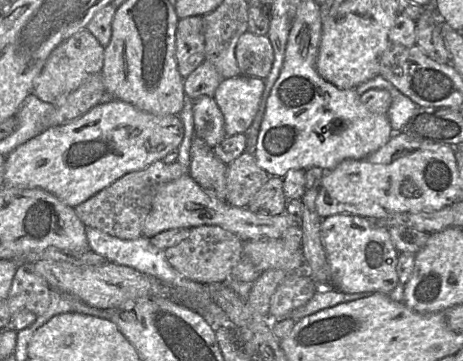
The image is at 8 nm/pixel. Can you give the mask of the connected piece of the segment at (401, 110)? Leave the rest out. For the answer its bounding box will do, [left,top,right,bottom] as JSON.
[355,75,420,134]

